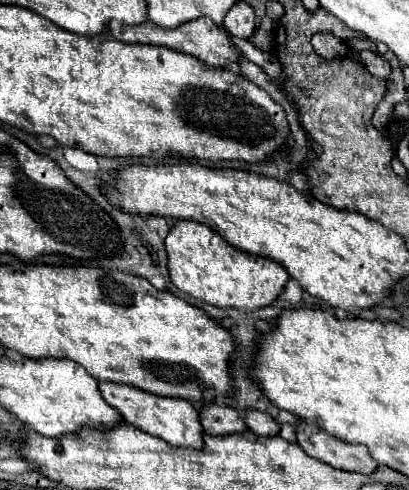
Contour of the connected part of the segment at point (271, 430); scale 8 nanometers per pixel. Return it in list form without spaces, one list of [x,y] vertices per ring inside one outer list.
[[[246,410],[246,422],[250,422],[250,430],[258,436],[276,436],[278,424],[258,410]]]

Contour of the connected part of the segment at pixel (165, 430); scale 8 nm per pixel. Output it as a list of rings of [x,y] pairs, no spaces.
[[[100,382],[100,392],[104,396],[104,400],[120,410],[120,414],[124,416],[124,420],[136,428],[140,428],[146,434],[158,436],[164,442],[168,442],[170,446],[178,446],[178,448],[204,448],[204,428],[200,424],[200,416],[194,404],[190,404],[188,400],[182,398],[164,398],[164,396],[154,396],[148,392],[142,392],[140,388],[128,386],[128,384],[114,384],[114,382]]]

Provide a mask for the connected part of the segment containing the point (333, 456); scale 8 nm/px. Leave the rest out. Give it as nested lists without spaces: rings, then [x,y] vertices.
[[[302,422],[296,426],[296,438],[302,450],[306,450],[306,454],[338,470],[374,474],[378,468],[378,462],[370,456],[366,446],[342,442],[340,438],[330,436],[322,428],[312,426],[308,422]]]

